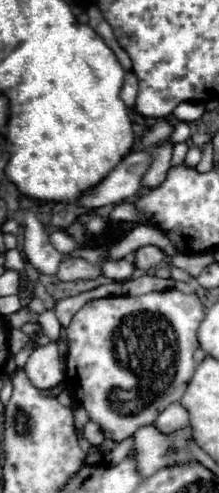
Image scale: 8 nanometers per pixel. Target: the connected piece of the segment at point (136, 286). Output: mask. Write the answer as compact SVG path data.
M142 275L134 281L126 281L124 283L124 293L126 295L144 295L144 293L150 293L150 291L162 291L162 289L168 289L172 287L172 283L168 279L162 279L162 277L152 277L152 275Z

